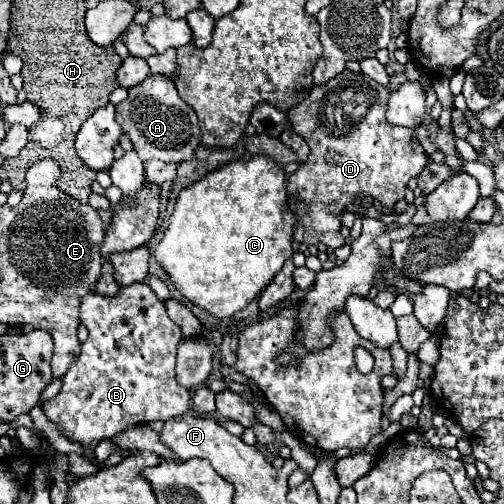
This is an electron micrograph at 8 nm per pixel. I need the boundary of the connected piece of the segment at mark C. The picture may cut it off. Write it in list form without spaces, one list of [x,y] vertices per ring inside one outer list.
[[[254,155],[250,159],[226,163],[180,191],[168,229],[154,255],[184,297],[218,319],[224,319],[242,311],[266,289],[268,281],[272,281],[282,265],[294,255],[292,235],[298,221],[288,207],[286,181],[288,175],[282,165],[264,155]]]

